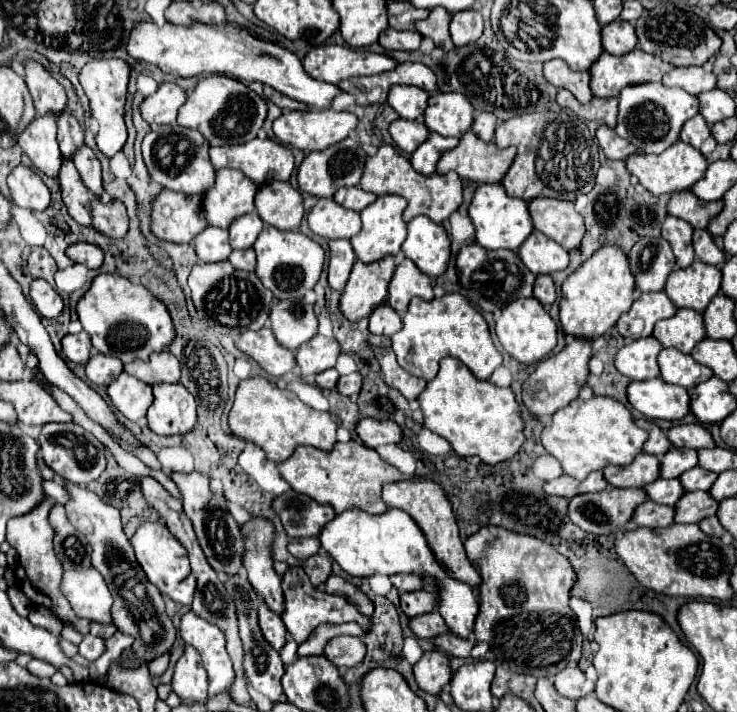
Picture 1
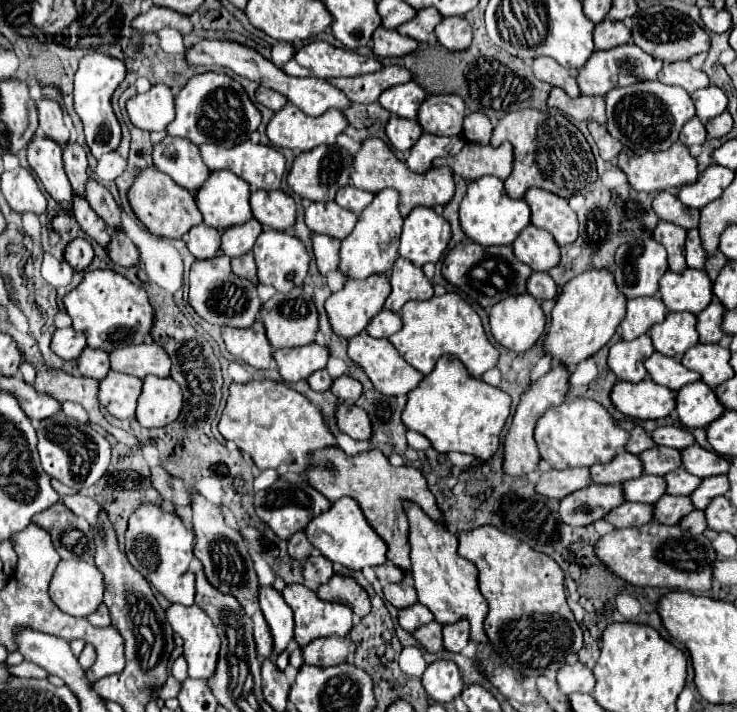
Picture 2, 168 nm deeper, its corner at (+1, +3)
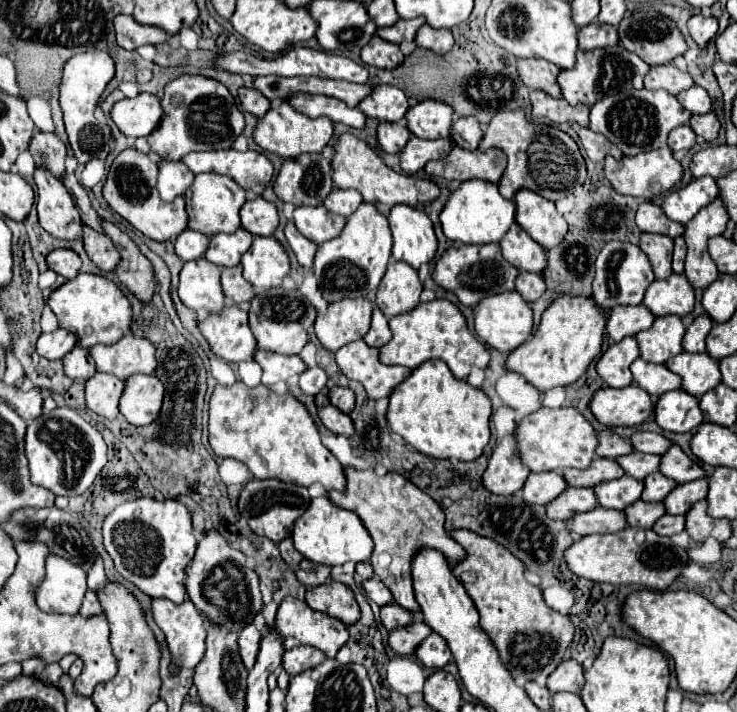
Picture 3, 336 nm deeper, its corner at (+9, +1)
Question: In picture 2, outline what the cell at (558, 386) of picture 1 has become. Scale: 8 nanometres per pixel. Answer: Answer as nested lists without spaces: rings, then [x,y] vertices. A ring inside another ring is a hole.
[[[553,365],[553,369],[543,375],[537,383],[533,383],[521,397],[521,403],[517,407],[517,413],[513,417],[513,423],[505,435],[505,445],[503,445],[503,471],[507,475],[513,477],[521,477],[521,475],[529,475],[531,471],[537,469],[539,463],[539,451],[537,451],[537,443],[533,439],[533,429],[537,419],[549,409],[549,407],[557,407],[565,401],[565,393],[569,389],[569,373],[563,365]]]

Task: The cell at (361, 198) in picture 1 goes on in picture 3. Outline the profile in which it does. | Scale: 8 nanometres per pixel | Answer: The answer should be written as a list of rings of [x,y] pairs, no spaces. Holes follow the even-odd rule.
[[[335,189],[333,193],[329,193],[329,197],[323,201],[323,205],[337,213],[337,215],[343,215],[343,217],[349,217],[359,205],[363,203],[361,199],[361,193],[357,191],[349,191],[349,189]]]

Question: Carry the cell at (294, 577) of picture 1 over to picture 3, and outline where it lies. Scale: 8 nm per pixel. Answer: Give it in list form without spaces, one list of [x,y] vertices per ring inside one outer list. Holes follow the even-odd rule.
[[[285,597],[281,601],[277,619],[275,619],[275,627],[285,637],[285,649],[293,649],[297,645],[313,645],[331,659],[335,657],[339,647],[349,639],[349,633],[347,633],[347,627],[343,621],[337,621],[335,617],[331,617],[327,613],[319,613],[319,611],[311,609],[305,601],[299,601],[295,597]]]

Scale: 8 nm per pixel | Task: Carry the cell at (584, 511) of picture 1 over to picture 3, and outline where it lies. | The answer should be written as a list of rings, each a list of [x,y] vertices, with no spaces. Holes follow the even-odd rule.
[[[567,487],[565,493],[561,493],[553,503],[547,505],[547,517],[549,519],[559,519],[559,521],[567,521],[569,517],[577,515],[577,513],[585,513],[595,509],[597,497],[593,489],[575,489],[575,487]]]

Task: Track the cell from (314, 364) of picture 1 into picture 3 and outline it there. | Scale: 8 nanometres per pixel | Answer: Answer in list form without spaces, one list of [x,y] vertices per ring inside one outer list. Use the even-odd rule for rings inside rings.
[[[257,351],[255,361],[263,367],[263,385],[287,381],[291,375],[301,375],[307,365],[299,355],[279,355],[269,351]]]

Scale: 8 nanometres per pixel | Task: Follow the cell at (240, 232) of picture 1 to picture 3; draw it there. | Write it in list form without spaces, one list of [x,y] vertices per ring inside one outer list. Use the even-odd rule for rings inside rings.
[[[239,227],[235,233],[217,233],[209,241],[205,259],[215,261],[219,267],[233,267],[241,261],[243,253],[251,247],[253,235]]]

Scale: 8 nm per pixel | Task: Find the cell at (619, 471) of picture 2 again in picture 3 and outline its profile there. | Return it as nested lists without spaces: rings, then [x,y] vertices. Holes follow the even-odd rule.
[[[595,457],[589,469],[563,469],[561,471],[569,487],[595,487],[609,479],[619,479],[625,475],[621,471],[621,465],[617,465],[615,459]]]

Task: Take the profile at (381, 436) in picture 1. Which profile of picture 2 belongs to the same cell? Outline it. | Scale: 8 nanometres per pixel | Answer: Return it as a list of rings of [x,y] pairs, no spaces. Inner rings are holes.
[[[341,401],[335,409],[335,419],[337,419],[337,427],[353,439],[369,441],[373,435],[371,421],[369,421],[367,413],[361,411],[361,407],[357,407],[353,403]]]

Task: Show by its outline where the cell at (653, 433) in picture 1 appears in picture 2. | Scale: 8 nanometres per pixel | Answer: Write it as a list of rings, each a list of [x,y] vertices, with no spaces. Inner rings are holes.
[[[633,425],[629,429],[629,443],[625,445],[625,451],[633,453],[633,455],[641,455],[643,451],[647,451],[649,447],[653,447],[653,439],[649,433],[645,433],[645,429],[641,425]]]

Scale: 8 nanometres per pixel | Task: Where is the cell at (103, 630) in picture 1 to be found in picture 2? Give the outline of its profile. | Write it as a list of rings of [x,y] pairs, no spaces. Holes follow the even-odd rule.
[[[101,603],[101,607],[95,611],[95,615],[89,615],[87,619],[89,619],[89,623],[93,623],[93,625],[97,625],[97,627],[107,627],[107,625],[111,625],[109,611],[107,611],[107,607],[105,607],[103,603]]]

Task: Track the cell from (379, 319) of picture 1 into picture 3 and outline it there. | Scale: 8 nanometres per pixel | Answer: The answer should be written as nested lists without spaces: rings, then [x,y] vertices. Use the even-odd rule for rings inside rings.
[[[375,307],[373,311],[373,319],[371,319],[371,329],[367,331],[367,335],[363,337],[367,345],[371,347],[383,347],[389,339],[391,339],[391,329],[387,325],[387,317]]]

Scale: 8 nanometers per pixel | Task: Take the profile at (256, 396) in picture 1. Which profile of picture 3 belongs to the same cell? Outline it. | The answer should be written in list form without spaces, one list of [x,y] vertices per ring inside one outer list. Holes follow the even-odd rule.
[[[237,381],[231,387],[217,385],[211,403],[209,403],[209,443],[219,457],[233,457],[249,467],[249,471],[257,479],[279,479],[285,483],[295,483],[301,487],[309,487],[313,483],[321,483],[327,491],[345,489],[345,475],[341,463],[335,455],[321,443],[319,431],[309,417],[307,409],[293,397],[293,395],[277,395],[265,385],[247,387],[245,383]]]

